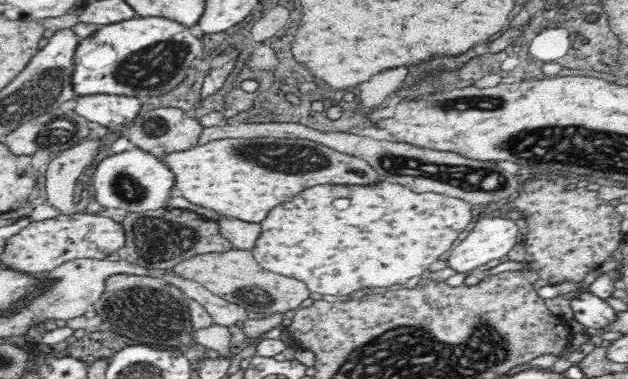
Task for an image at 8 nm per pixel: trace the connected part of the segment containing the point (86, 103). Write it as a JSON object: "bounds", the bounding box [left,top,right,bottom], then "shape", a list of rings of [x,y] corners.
{"bounds":[75,95,142,130],"shape":[[[92,95],[77,97],[75,113],[108,130],[127,126],[138,117],[142,100],[136,97]]]}

